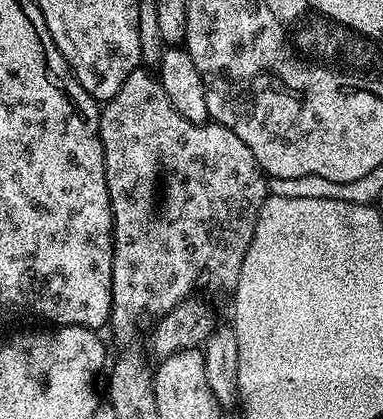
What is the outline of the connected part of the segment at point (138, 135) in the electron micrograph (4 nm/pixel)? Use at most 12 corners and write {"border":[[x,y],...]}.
{"border":[[147,68],[102,103],[111,321],[234,291],[269,178]]}

